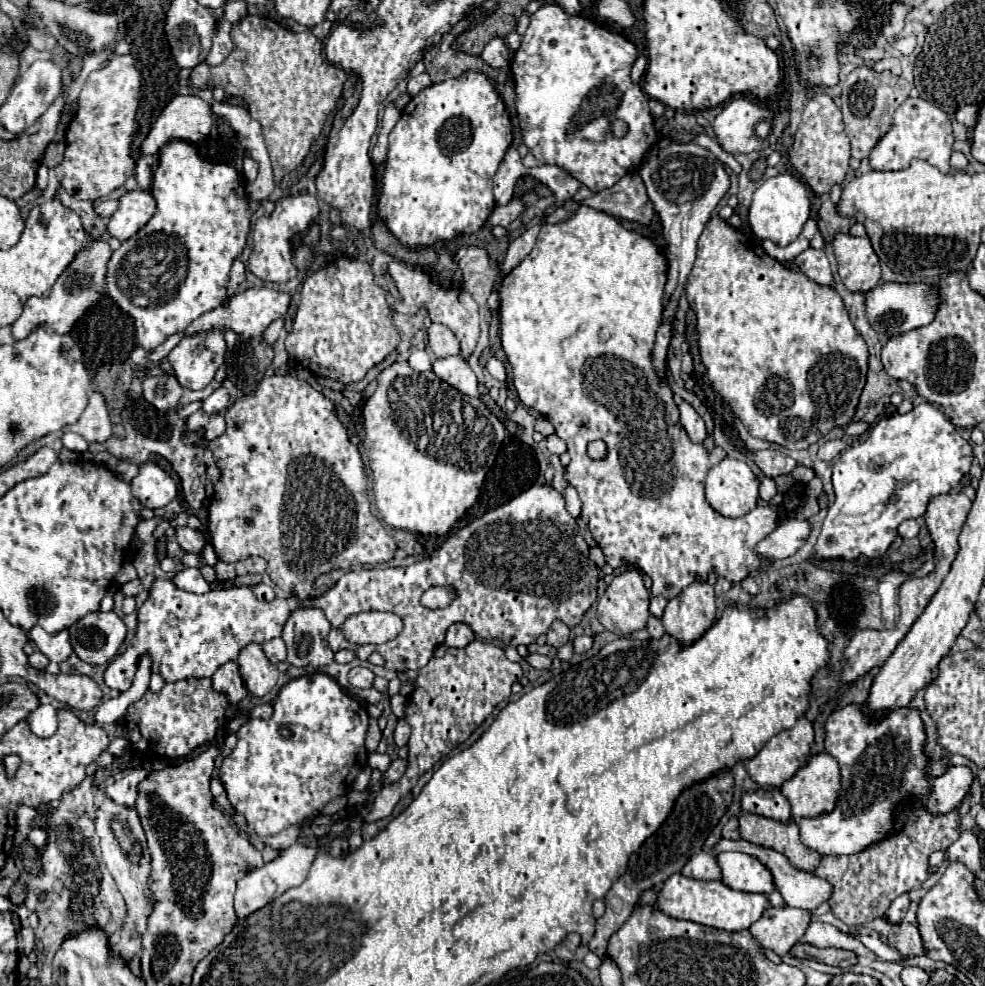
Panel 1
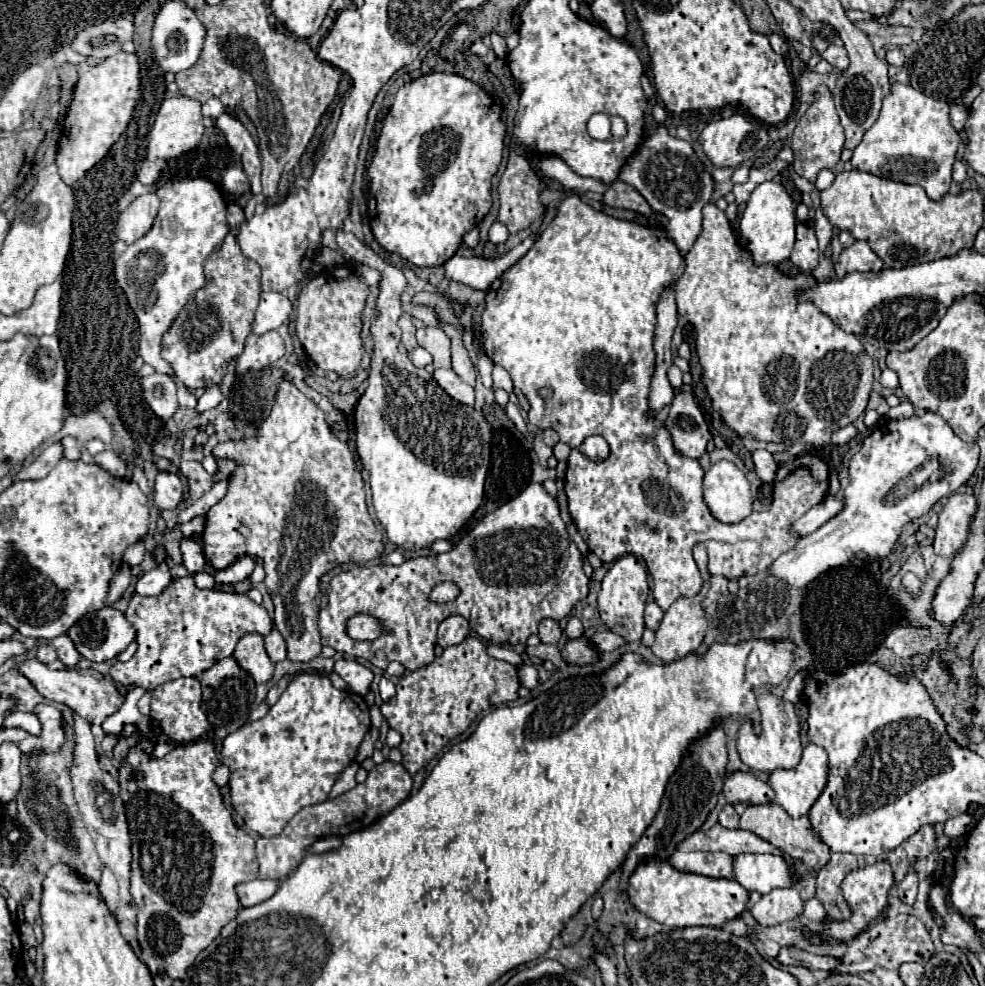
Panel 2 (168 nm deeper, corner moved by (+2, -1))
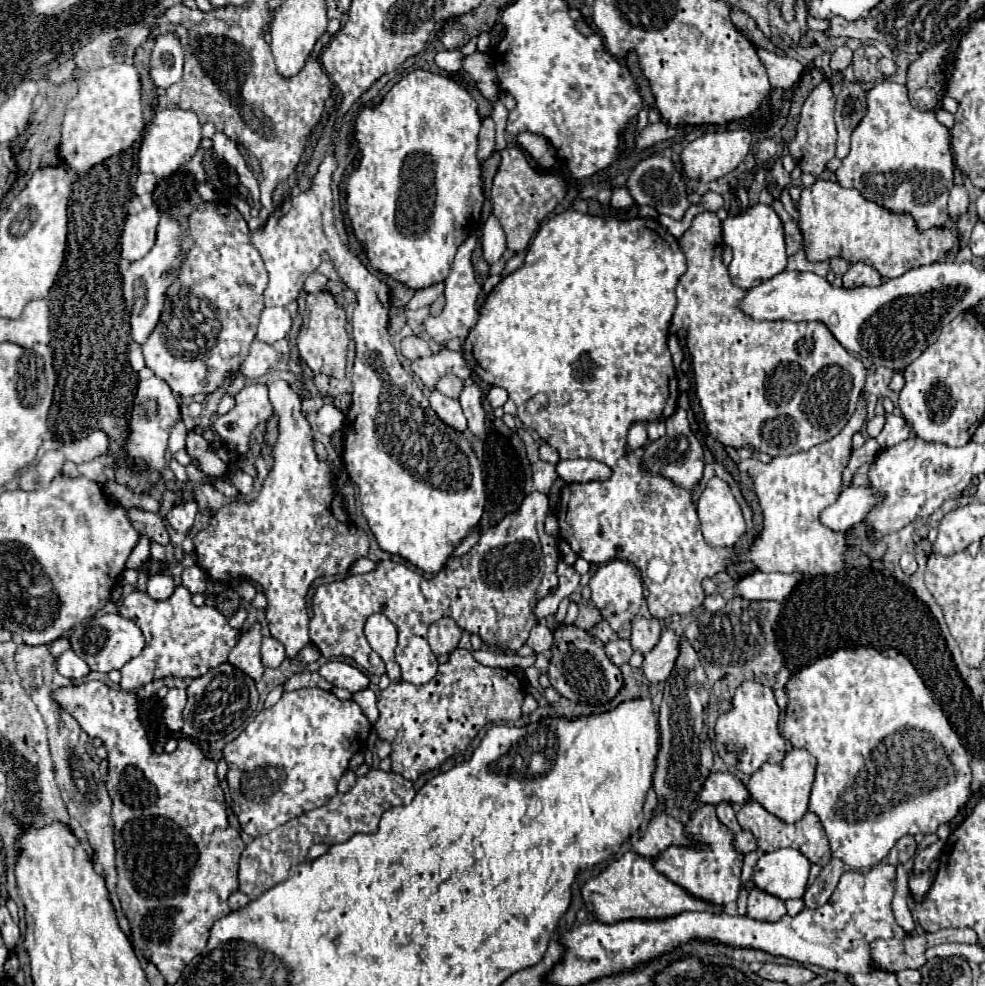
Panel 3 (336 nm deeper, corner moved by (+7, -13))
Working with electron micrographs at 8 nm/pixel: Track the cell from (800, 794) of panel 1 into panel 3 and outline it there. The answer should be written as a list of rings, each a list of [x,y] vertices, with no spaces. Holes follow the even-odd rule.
[[[792,749],[786,753],[782,763],[766,763],[762,769],[750,775],[746,789],[750,791],[752,799],[758,801],[766,811],[780,817],[786,823],[796,823],[808,811],[810,789],[814,783],[814,769],[816,759],[806,749]]]

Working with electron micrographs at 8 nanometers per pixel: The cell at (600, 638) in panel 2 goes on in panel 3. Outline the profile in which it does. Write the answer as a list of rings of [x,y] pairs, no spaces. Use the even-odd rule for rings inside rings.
[[[616,639],[616,641],[610,641],[606,643],[606,655],[610,657],[610,661],[614,665],[622,665],[630,659],[632,655],[632,647],[630,647],[630,641],[628,639]]]

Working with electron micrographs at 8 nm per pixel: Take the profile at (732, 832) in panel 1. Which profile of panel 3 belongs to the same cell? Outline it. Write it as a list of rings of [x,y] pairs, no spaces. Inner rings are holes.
[[[722,803],[722,805],[718,805],[716,811],[718,811],[718,819],[720,819],[728,829],[732,829],[734,833],[740,833],[740,831],[742,831],[742,827],[740,827],[738,821],[736,821],[736,815],[734,815],[730,803]]]

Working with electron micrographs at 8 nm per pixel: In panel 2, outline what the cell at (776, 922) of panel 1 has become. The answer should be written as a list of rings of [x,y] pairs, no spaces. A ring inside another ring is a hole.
[[[785,887],[785,889],[773,889],[771,893],[763,895],[761,901],[751,907],[751,913],[759,925],[775,927],[783,921],[803,915],[803,907],[805,903],[799,897],[799,889]]]

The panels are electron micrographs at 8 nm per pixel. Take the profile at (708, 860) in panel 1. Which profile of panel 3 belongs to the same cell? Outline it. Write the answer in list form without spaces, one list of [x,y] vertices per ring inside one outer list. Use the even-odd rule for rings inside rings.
[[[700,805],[684,825],[686,833],[692,835],[694,845],[670,845],[658,857],[652,859],[656,871],[666,875],[672,883],[686,889],[692,897],[702,899],[712,905],[728,905],[738,899],[740,893],[740,873],[742,873],[742,859],[744,855],[734,849],[734,833],[726,829],[716,817],[716,805]]]

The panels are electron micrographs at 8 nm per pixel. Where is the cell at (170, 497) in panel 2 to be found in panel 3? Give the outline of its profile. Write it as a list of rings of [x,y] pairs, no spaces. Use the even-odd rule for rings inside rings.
[[[186,501],[174,509],[168,511],[166,521],[170,523],[170,527],[178,533],[188,533],[194,525],[194,517],[198,513],[198,503],[196,501]]]

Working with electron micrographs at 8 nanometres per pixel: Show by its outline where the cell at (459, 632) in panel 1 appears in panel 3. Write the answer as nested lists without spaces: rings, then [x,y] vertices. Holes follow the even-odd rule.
[[[442,617],[434,621],[428,629],[428,643],[434,655],[444,655],[444,653],[454,651],[458,647],[460,633],[462,633],[460,627],[450,617]]]

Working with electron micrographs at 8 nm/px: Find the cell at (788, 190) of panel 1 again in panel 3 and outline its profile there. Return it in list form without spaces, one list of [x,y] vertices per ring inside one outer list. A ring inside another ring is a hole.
[[[756,203],[742,215],[724,219],[722,235],[724,235],[724,243],[730,245],[734,253],[732,263],[728,265],[730,279],[734,281],[734,285],[742,289],[750,289],[784,271],[786,259],[788,259],[786,245],[784,245],[784,229],[782,229],[780,217],[774,213],[770,205]]]

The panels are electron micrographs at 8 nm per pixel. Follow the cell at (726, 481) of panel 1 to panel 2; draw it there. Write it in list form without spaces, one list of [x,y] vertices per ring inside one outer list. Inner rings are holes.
[[[731,461],[711,465],[703,479],[703,495],[713,517],[723,523],[737,523],[753,511],[751,483]]]

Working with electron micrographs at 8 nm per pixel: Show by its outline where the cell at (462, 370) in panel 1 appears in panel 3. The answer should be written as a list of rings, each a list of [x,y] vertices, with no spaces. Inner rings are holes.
[[[432,391],[428,401],[430,401],[430,407],[434,409],[434,413],[438,413],[438,417],[442,417],[442,421],[446,421],[446,425],[450,425],[452,429],[456,429],[460,433],[466,431],[466,417],[464,417],[458,401],[442,395],[440,391]]]

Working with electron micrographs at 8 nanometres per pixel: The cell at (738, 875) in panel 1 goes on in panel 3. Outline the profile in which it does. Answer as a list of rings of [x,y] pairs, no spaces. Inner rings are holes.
[[[776,849],[762,853],[754,867],[752,881],[756,887],[780,899],[800,899],[806,891],[810,861],[798,849]]]

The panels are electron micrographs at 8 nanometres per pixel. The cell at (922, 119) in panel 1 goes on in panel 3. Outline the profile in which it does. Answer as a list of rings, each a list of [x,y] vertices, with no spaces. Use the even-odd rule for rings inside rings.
[[[880,81],[866,91],[866,113],[852,133],[850,153],[842,159],[840,169],[836,171],[838,185],[858,189],[868,201],[874,201],[892,213],[906,213],[914,217],[918,231],[942,229],[948,221],[946,201],[948,193],[954,187],[952,181],[954,159],[950,151],[950,131],[938,123],[934,111],[918,111],[908,99],[906,85],[894,81]]]

